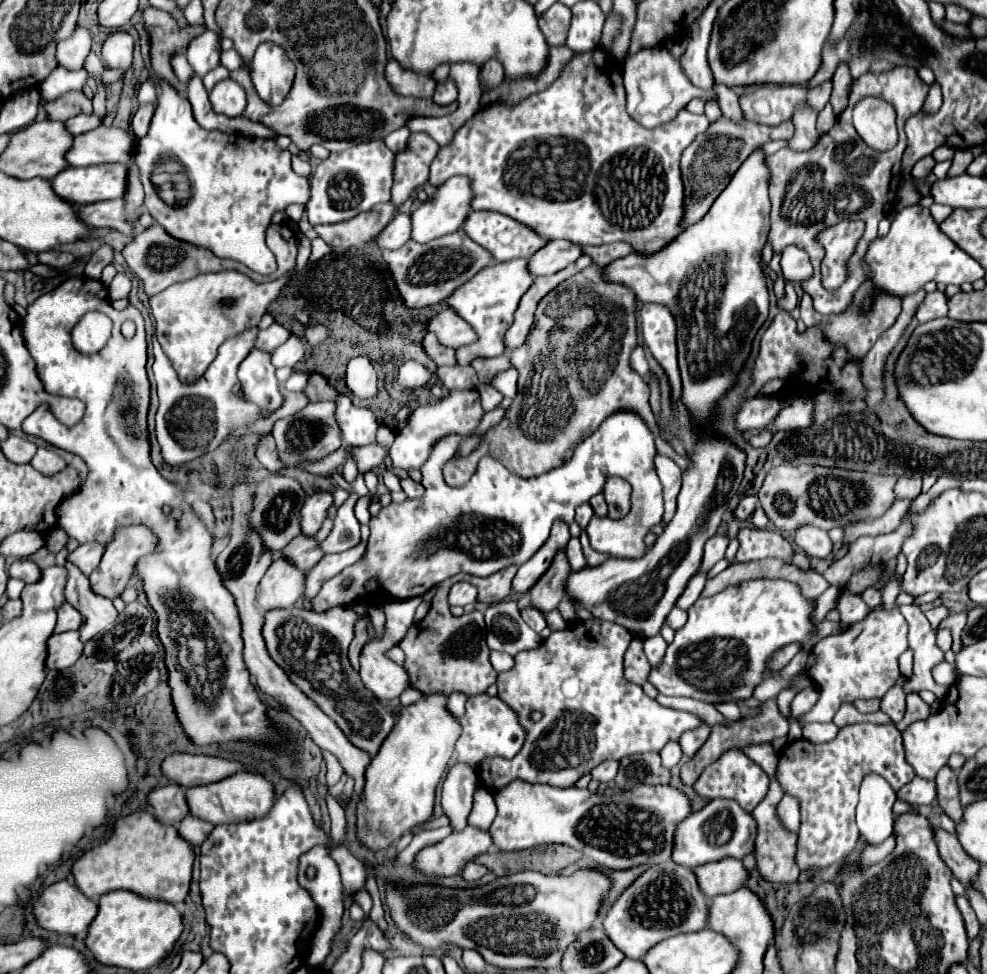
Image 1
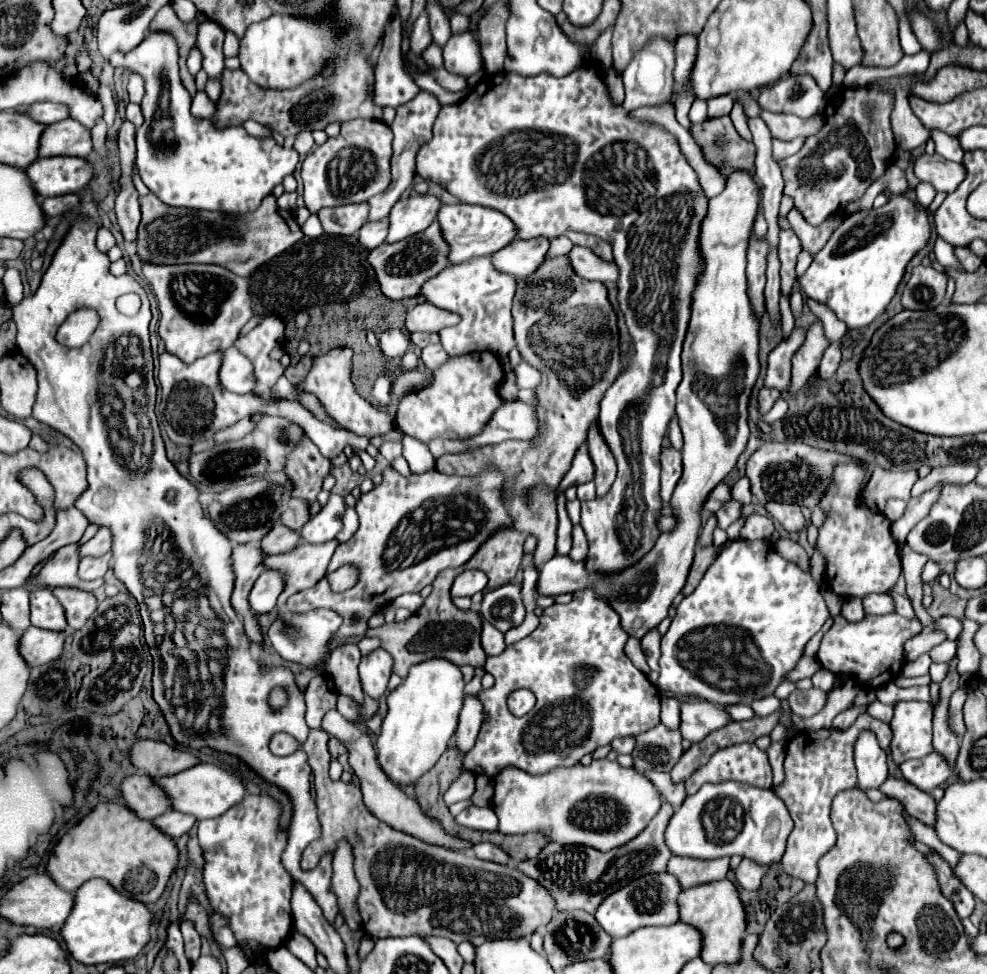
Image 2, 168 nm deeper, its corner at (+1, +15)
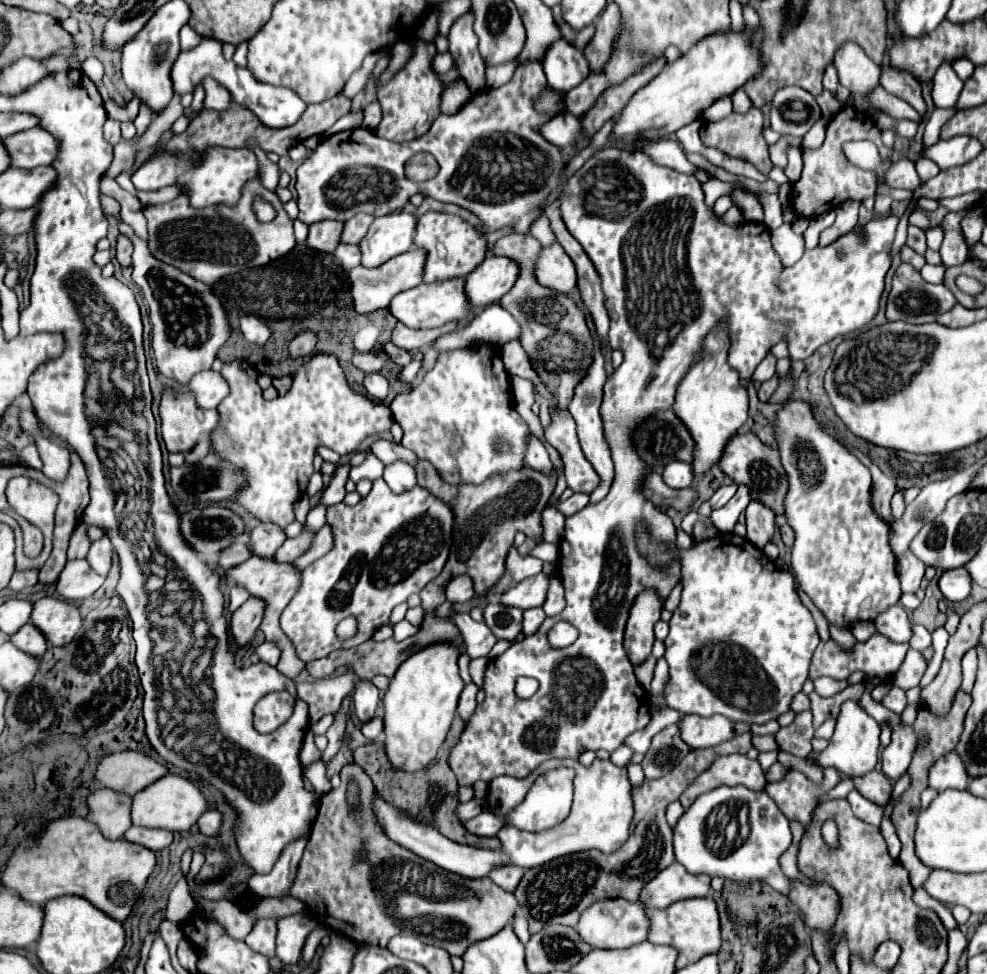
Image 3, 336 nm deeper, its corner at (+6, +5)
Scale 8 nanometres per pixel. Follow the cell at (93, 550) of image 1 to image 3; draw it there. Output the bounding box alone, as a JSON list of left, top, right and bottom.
[86,536,112,576]

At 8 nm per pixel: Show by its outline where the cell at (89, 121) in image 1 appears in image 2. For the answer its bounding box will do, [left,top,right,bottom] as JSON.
[23,102,69,124]

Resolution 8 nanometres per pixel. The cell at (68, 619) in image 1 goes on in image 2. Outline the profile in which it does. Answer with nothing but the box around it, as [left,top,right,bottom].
[31,588,65,632]

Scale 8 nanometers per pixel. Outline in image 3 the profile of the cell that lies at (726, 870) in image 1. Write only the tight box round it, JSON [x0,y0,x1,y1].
[640,862,710,908]

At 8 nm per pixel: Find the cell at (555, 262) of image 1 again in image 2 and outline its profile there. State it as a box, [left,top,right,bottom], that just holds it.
[491,238,549,278]

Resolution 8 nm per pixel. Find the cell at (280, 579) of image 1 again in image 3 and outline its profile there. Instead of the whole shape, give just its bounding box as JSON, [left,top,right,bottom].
[230,596,266,646]

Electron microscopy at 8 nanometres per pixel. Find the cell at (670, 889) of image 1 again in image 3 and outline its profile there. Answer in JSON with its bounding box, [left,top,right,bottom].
[578,898,650,948]

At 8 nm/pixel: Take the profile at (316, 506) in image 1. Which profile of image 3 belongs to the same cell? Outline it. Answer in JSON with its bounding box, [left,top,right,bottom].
[250,522,286,558]

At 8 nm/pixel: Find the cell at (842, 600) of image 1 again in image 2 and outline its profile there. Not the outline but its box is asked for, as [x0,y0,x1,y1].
[863,594,895,614]

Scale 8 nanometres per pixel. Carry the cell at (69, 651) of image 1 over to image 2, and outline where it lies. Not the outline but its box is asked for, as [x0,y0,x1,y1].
[19,626,65,668]

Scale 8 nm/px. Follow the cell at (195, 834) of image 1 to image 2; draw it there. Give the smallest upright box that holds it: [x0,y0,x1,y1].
[151,812,197,840]

